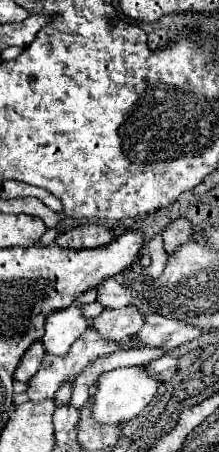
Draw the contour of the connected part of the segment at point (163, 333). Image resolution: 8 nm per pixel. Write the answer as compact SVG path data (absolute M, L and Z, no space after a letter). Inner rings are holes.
M146 315L144 325L134 335L134 341L142 347L158 347L158 349L174 349L185 345L202 335L202 329L190 327L182 321L168 319L162 315Z

